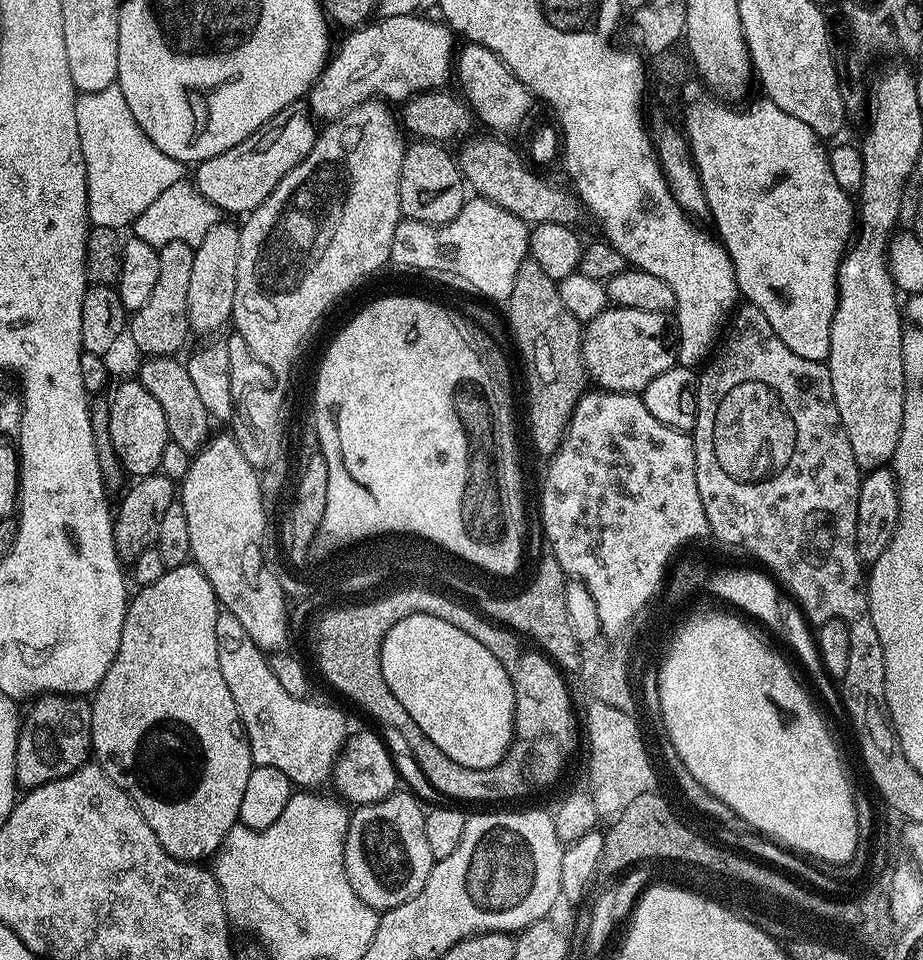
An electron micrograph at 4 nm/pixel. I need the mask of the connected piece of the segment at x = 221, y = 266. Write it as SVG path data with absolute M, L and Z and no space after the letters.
M221 222L209 230L202 242L195 247L187 295L188 326L193 333L219 333L216 331L232 317L234 289L237 286L239 241L239 227L234 224L232 226L228 222Z

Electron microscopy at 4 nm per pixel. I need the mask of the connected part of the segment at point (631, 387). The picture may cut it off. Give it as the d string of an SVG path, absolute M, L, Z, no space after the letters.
M609 306L583 329L584 367L597 389L640 394L658 374L677 367L678 329L669 313Z

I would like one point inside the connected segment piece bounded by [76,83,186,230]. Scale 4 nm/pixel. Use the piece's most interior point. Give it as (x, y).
(124, 170)

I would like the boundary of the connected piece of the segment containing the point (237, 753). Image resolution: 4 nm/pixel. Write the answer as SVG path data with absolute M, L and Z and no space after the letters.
M189 562L169 568L158 578L158 582L150 582L150 586L140 588L129 599L126 610L126 622L122 622L122 642L118 642L118 654L115 662L106 670L106 678L96 687L90 700L92 709L92 752L95 763L102 771L115 782L138 806L142 818L150 825L150 830L162 842L162 846L174 858L204 862L215 857L231 828L237 827L240 819L240 807L243 794L246 791L246 782L249 781L253 770L252 751L248 745L248 738L244 735L244 726L240 722L240 715L234 706L234 698L230 694L230 686L226 686L226 678L222 678L222 666L218 666L218 638L214 638L214 626L218 622L220 613L214 586L210 586L210 578L202 574L202 570Z

